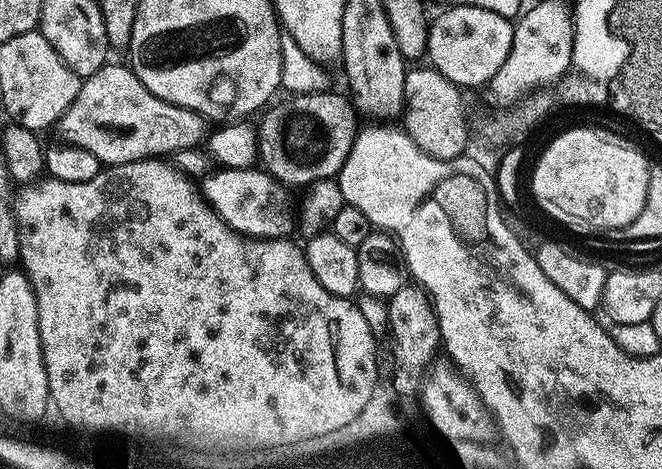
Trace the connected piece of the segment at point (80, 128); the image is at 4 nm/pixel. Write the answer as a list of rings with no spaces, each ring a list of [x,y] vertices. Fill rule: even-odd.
[[[115,62],[103,64],[94,74],[83,77],[78,90],[78,98],[69,106],[58,128],[59,131],[64,131],[65,141],[82,146],[82,150],[90,150],[90,154],[94,154],[94,158],[98,158],[104,166],[125,164],[135,160],[168,158],[178,151],[197,147],[206,136],[204,117],[191,112],[188,108],[174,106],[150,94],[150,90],[142,86],[142,82],[132,73],[127,63],[115,64]]]

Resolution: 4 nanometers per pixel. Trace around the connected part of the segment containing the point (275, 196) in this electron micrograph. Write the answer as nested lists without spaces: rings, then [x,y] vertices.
[[[223,168],[201,179],[200,194],[204,202],[222,221],[239,235],[252,239],[285,239],[296,228],[296,220],[286,200],[286,191],[271,173],[251,168]]]

